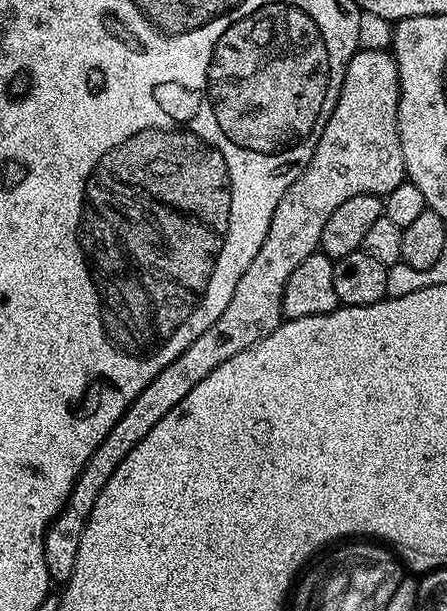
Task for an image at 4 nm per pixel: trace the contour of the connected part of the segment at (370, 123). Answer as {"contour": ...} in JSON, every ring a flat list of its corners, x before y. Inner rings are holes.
{"contour":[[358,49,345,66,345,76,341,92,337,98,335,109,319,137,319,145,311,157,311,161,303,169,303,173,283,193,279,205,275,205,275,213,271,217,271,225,267,229,267,237,263,241,263,249,255,253,255,261,247,265,247,273,239,277,239,285,235,285,235,293,231,293,231,301,227,301,227,309,200,337,191,341,189,348,143,393,135,397,135,401,123,413,119,421,103,437,99,449,91,453,87,465,73,482,69,499,65,508,57,514,57,518,47,529,43,541,43,561,47,561,47,573,54,584,68,584,71,573,75,573,75,556,79,553,79,537,83,537,83,529,89,520,91,509,95,509,95,500,103,493,103,485,111,481,111,473,123,465,123,457,151,433,151,429,207,373,215,373,223,361,231,361,235,353,243,353,251,345,255,345,263,337,267,337,276,327,281,326,283,316,281,302,283,289,287,285,287,277,307,261,321,246,323,225,327,225,327,217,343,205,343,201,360,195,388,195,400,183,406,182,403,165,403,149,399,141,397,128,397,98,399,97,399,69,388,50,367,51]]}

